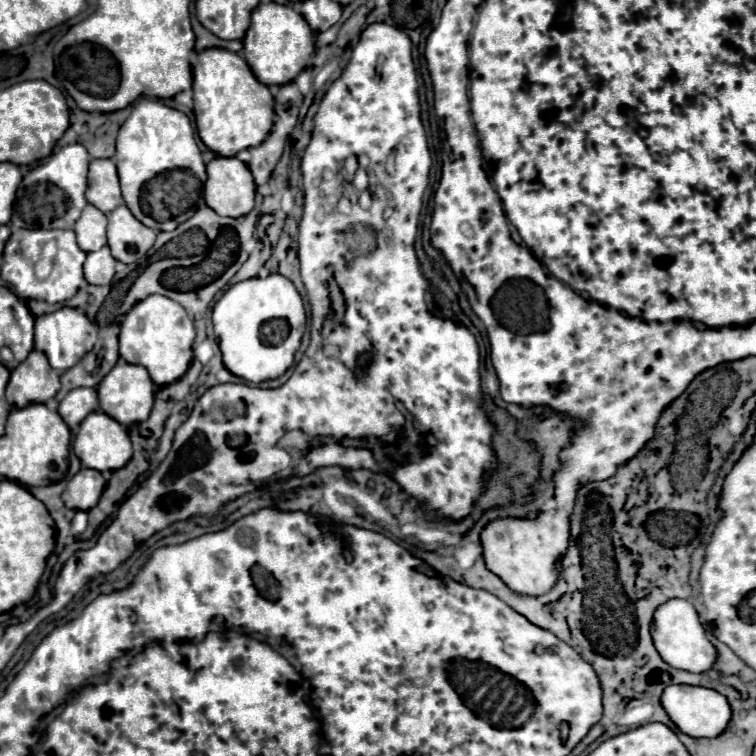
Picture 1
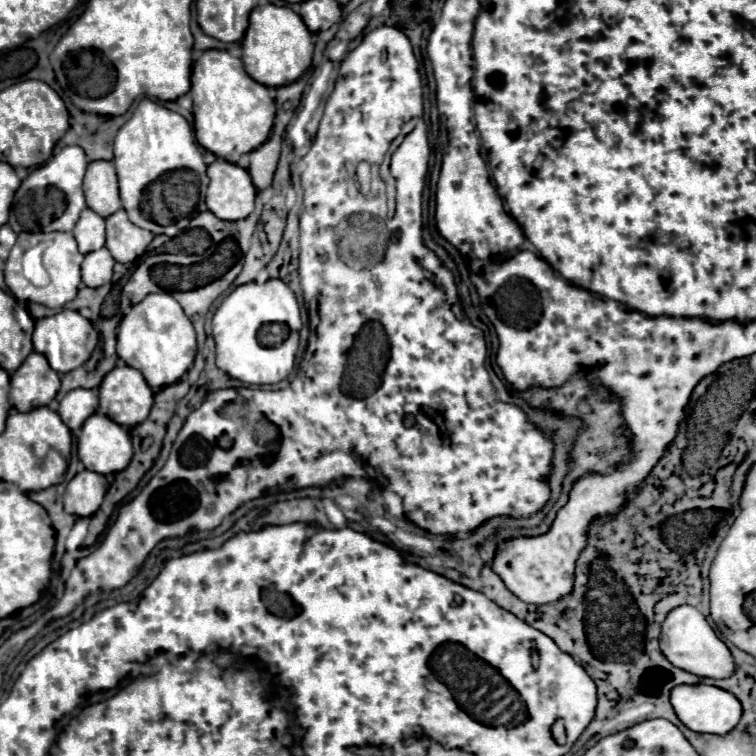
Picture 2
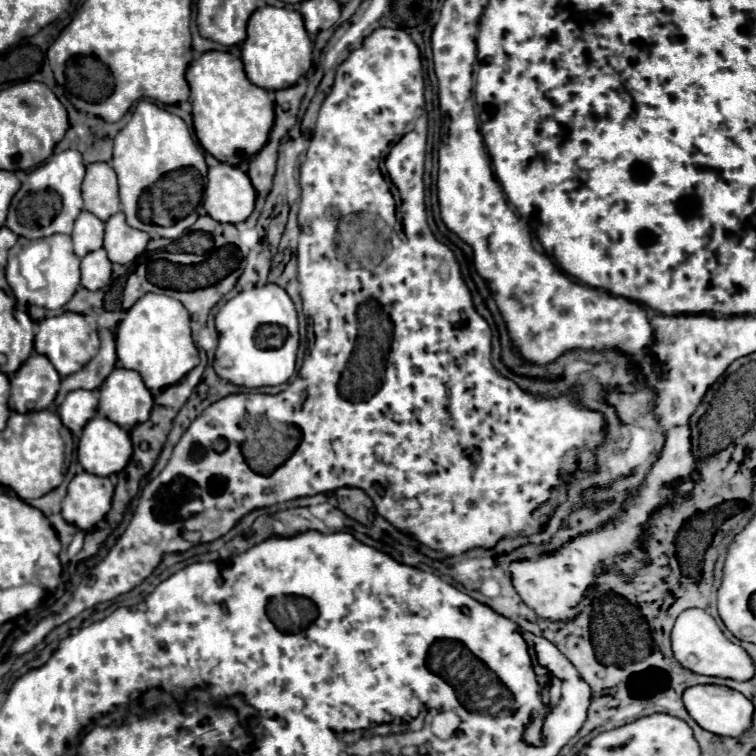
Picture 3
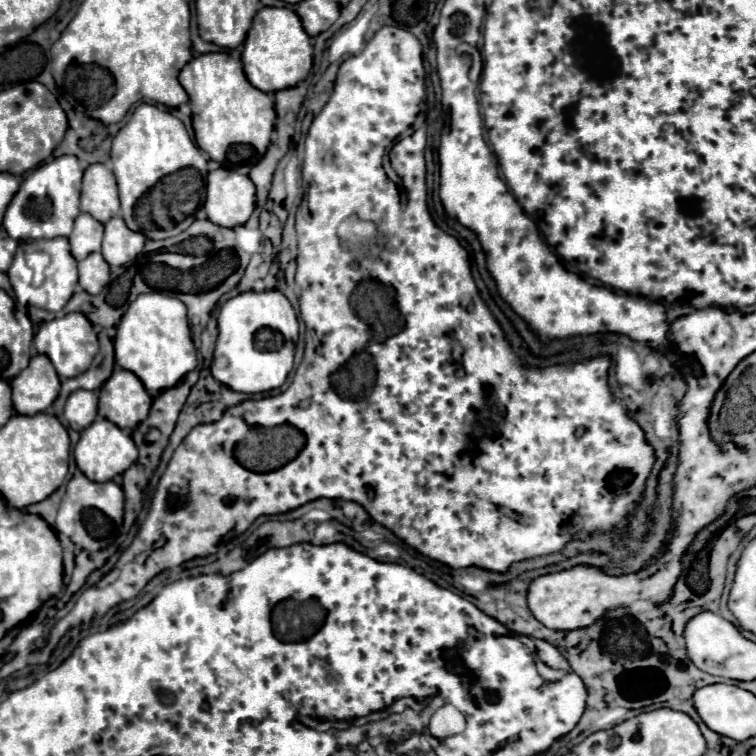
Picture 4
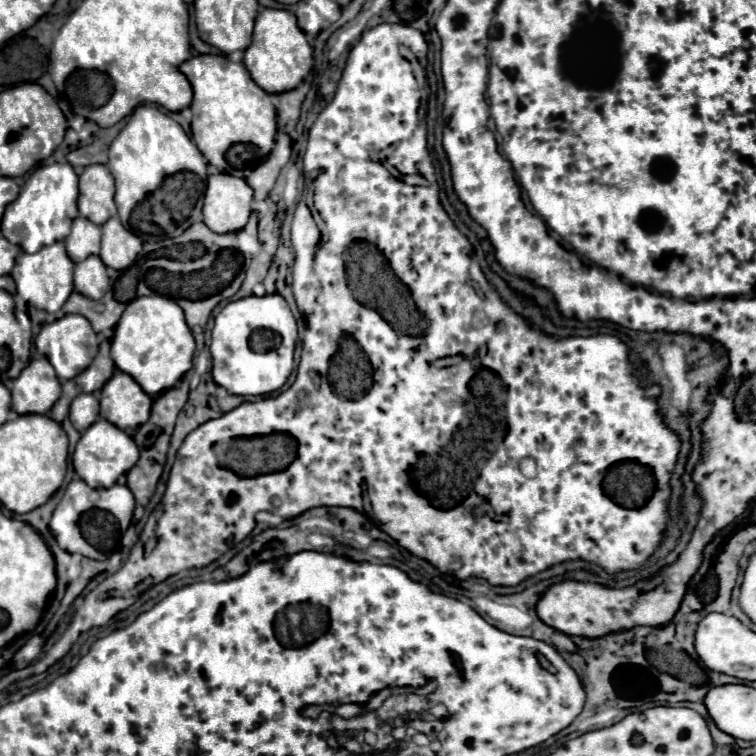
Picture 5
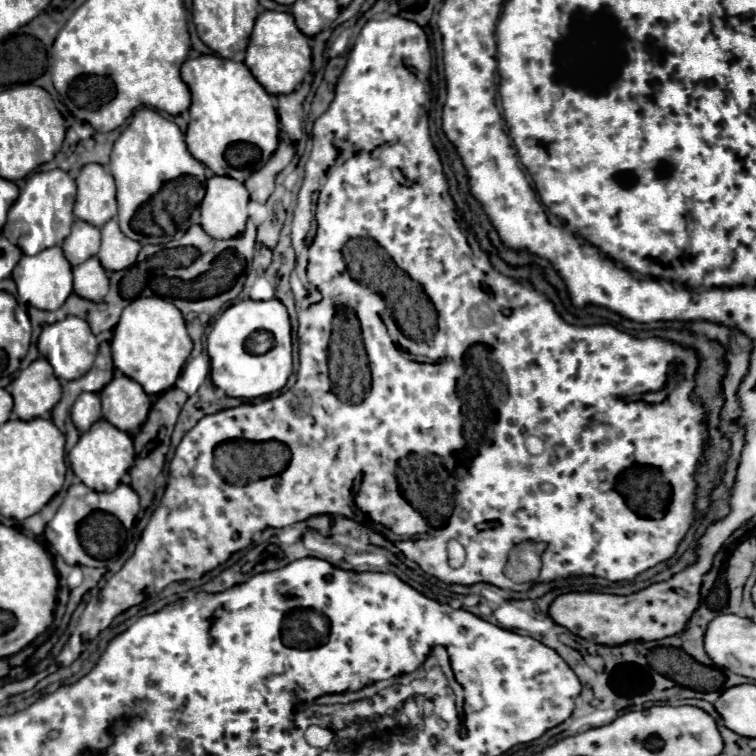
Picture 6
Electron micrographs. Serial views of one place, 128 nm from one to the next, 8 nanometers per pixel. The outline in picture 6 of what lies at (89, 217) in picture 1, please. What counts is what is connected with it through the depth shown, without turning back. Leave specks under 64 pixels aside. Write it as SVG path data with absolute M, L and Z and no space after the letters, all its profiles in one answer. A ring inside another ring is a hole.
M76 220L70 236L62 244L62 250L72 266L82 264L100 250L100 230L88 222Z

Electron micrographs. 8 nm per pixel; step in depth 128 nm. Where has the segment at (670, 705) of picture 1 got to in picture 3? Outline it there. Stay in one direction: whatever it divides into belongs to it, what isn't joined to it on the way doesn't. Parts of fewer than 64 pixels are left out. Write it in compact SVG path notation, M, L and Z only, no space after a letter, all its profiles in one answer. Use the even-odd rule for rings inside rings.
M706 684L706 686L692 686L684 692L684 706L690 712L690 716L708 732L718 734L718 736L742 736L750 726L752 726L752 702L728 688L728 686L716 686L716 684Z

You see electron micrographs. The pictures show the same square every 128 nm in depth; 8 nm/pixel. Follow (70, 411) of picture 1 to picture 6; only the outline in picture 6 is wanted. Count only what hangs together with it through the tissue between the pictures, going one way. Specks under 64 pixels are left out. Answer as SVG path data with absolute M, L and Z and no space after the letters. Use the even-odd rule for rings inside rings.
M84 392L84 396L76 398L76 404L72 406L72 422L78 428L78 432L86 432L100 418L102 418L102 412L100 412L98 394Z

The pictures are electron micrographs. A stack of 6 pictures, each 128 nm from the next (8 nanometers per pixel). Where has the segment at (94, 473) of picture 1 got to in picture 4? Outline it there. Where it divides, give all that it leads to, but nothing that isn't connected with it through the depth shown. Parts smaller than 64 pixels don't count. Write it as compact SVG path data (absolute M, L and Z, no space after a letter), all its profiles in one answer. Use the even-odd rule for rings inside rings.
M76 474L68 486L66 486L66 494L60 502L60 510L58 510L58 516L56 516L56 530L66 534L76 546L80 546L82 550L88 550L88 552L94 552L94 550L102 550L104 548L104 542L102 540L94 540L88 536L86 528L82 526L82 512L88 510L88 508L96 508L100 510L102 514L106 514L110 520L114 520L116 524L122 524L124 520L124 490L114 484L114 482L104 482L104 484L98 484L98 482L90 482L84 474Z

